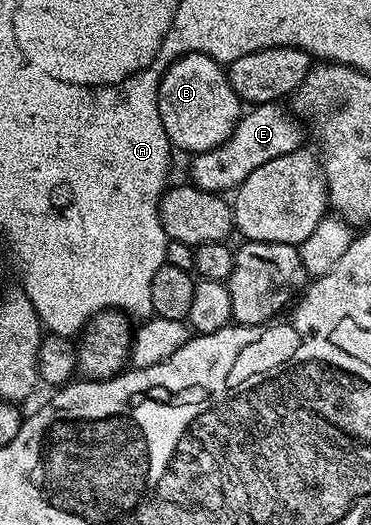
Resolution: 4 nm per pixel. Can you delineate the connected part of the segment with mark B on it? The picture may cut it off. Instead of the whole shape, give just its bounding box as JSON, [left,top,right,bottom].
[157,53,241,155]

